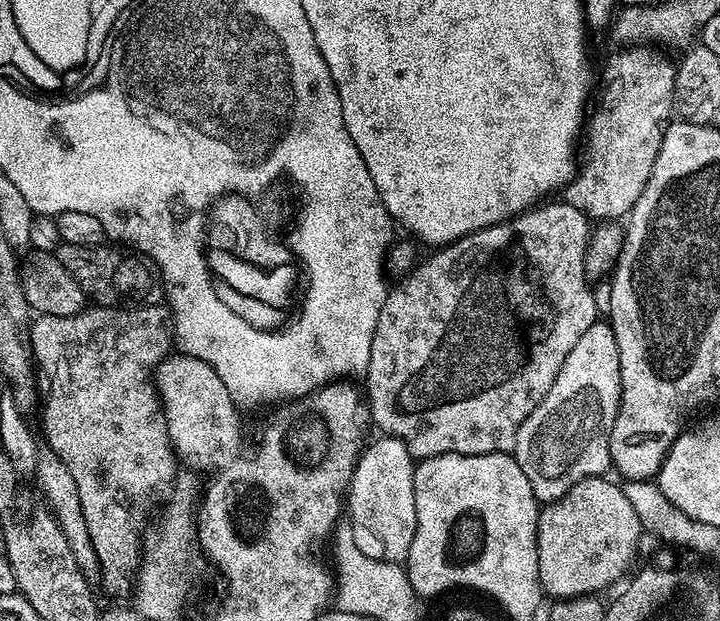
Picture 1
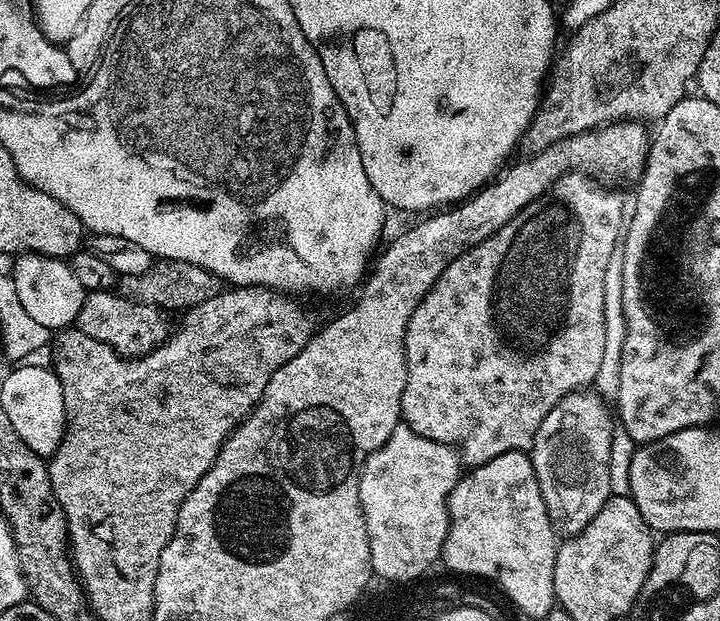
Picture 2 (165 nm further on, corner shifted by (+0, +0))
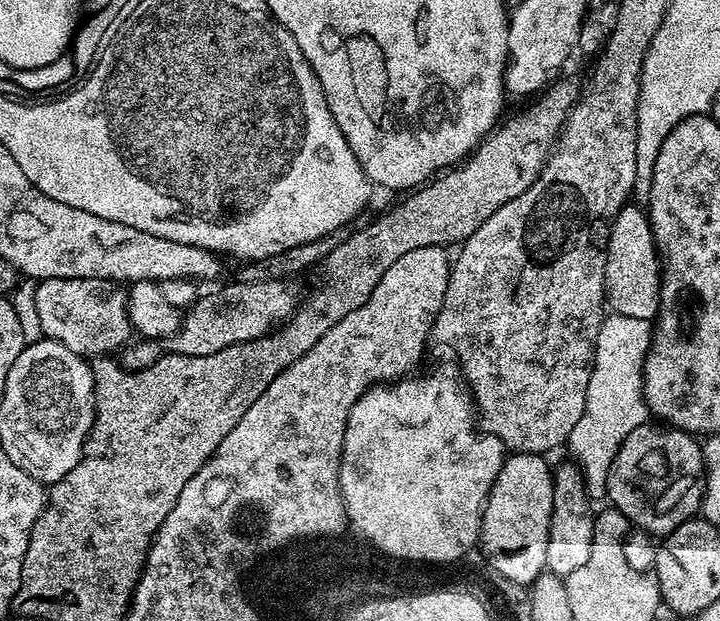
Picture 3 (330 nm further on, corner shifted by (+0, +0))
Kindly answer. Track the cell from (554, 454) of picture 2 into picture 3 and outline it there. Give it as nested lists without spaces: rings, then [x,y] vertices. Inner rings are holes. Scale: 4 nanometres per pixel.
[[[575,463],[555,469],[554,506],[550,518],[550,534],[546,546],[546,569],[555,576],[569,576],[579,570],[590,558],[590,546],[594,538],[594,507],[588,499],[590,493],[584,481],[584,473]]]

